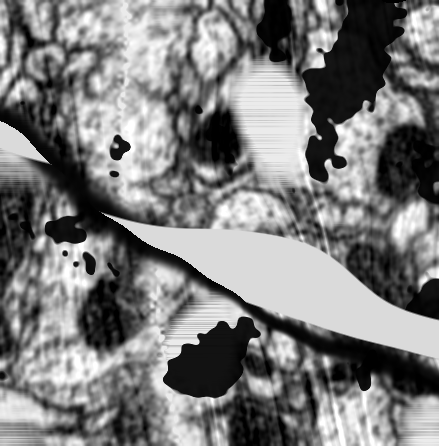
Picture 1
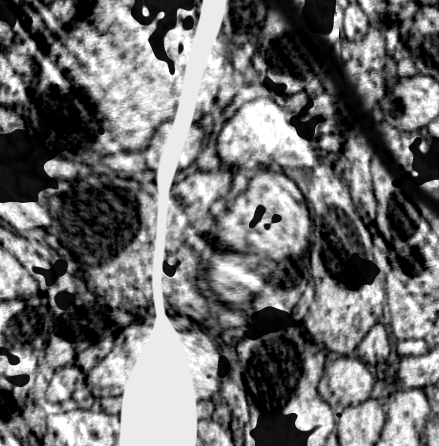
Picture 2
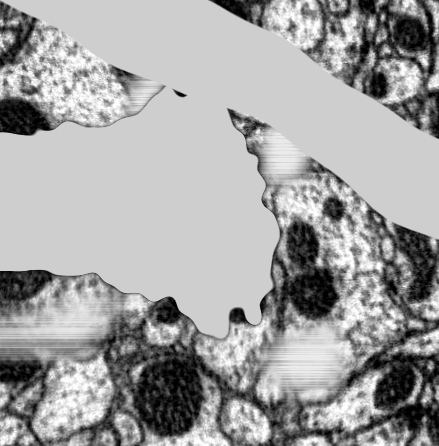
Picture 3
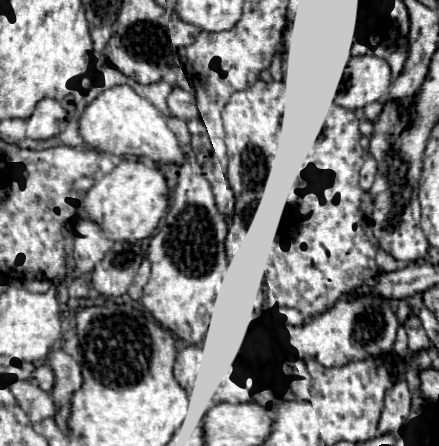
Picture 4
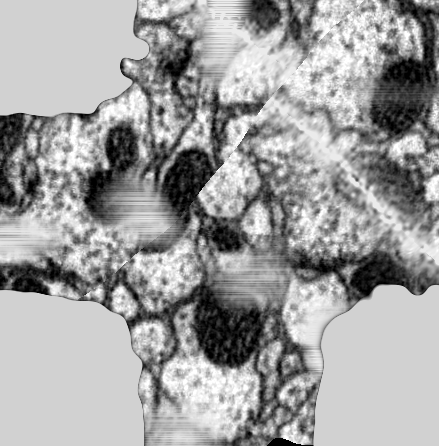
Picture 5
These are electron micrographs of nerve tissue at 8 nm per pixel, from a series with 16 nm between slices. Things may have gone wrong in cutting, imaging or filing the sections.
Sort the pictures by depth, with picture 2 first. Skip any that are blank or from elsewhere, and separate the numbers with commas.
2, 4, 3, 5, 1

